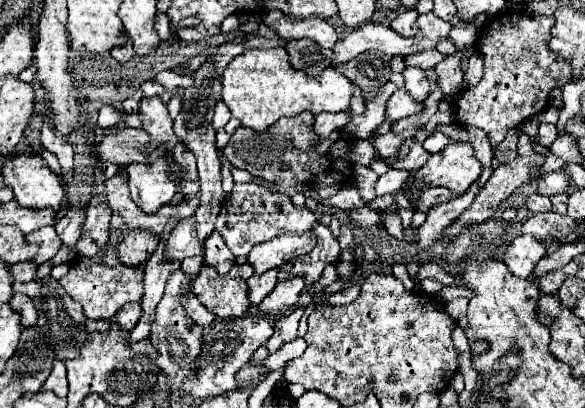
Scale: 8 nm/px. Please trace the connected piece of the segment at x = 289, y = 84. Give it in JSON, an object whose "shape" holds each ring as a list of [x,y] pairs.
{"shape":[[[283,47],[247,49],[223,71],[223,101],[243,127],[251,127],[255,131],[265,131],[281,117],[293,117],[303,111],[311,111],[313,115],[323,111],[349,111],[355,87],[355,83],[333,67],[327,67],[327,71],[317,77],[309,77],[307,73],[293,69]]]}

